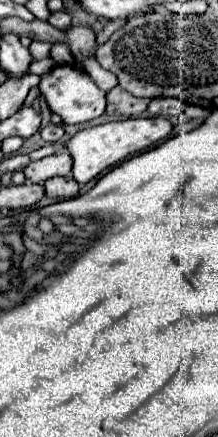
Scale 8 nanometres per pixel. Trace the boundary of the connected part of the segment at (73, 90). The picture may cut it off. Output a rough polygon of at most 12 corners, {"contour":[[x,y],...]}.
{"contour":[[75,65],[41,75],[39,91],[65,125],[105,113],[105,91]]}

